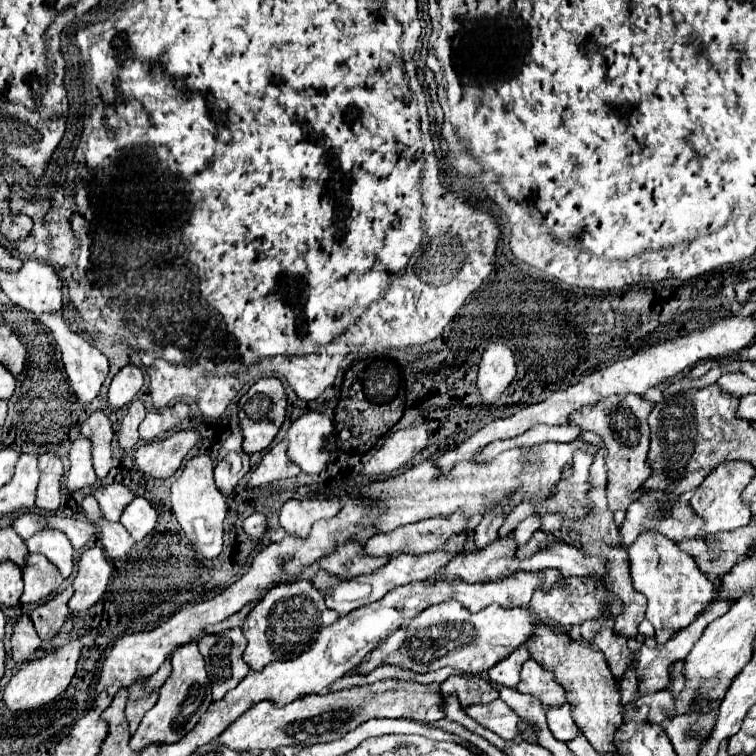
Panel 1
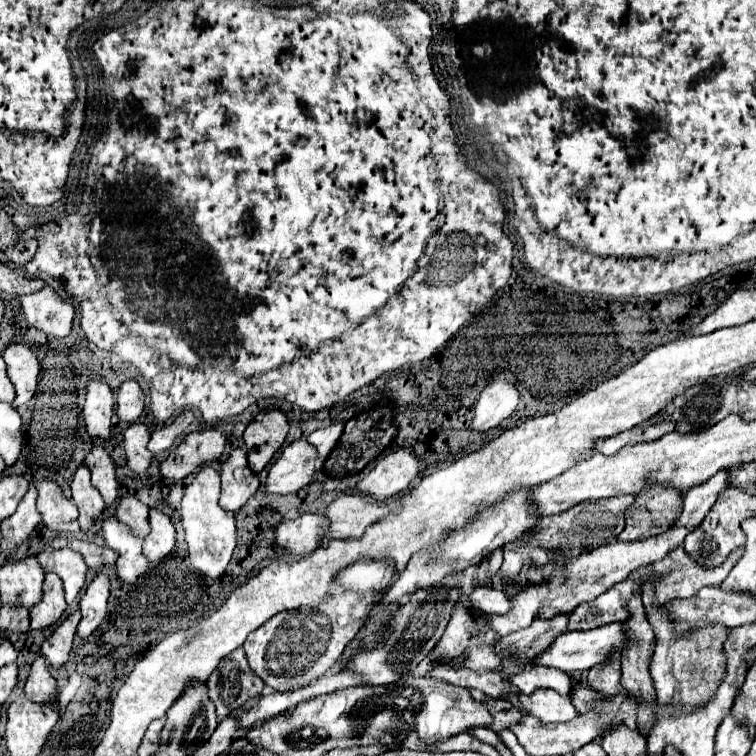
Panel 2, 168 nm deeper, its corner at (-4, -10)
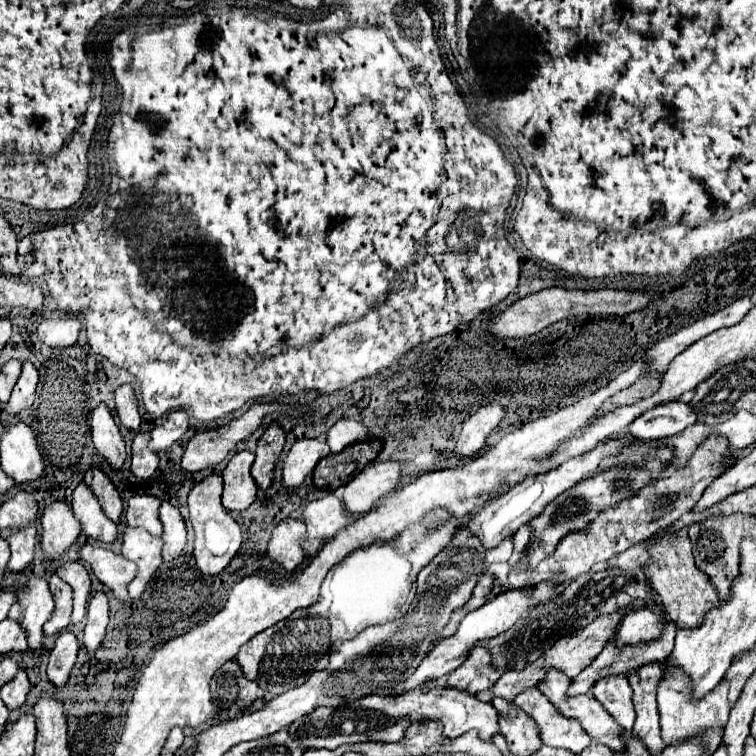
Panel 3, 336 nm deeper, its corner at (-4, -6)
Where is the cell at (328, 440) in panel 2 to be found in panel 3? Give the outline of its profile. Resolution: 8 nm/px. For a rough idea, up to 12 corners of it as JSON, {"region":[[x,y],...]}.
{"region":[[347,418],[329,428],[331,452],[341,452],[357,440],[367,440],[367,426]]}

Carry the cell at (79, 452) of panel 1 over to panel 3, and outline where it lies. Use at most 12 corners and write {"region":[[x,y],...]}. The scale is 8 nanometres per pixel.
{"region":[[91,488],[73,490],[73,514],[81,530],[101,542],[117,538]]}

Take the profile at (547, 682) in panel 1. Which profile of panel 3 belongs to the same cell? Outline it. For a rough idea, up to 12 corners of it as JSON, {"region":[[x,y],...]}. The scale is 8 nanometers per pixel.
{"region":[[537,688],[513,702],[535,720],[543,744],[575,754],[589,746],[575,718]]}

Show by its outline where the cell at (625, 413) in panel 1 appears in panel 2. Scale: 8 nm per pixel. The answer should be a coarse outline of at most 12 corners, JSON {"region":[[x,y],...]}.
{"region":[[645,490],[627,510],[621,542],[659,536],[683,512],[683,494]]}

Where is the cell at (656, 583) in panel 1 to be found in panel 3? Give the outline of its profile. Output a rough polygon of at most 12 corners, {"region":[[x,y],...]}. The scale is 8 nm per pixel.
{"region":[[663,662],[657,684],[665,744],[699,736],[707,754],[729,718],[727,682],[701,700],[679,668]]}

